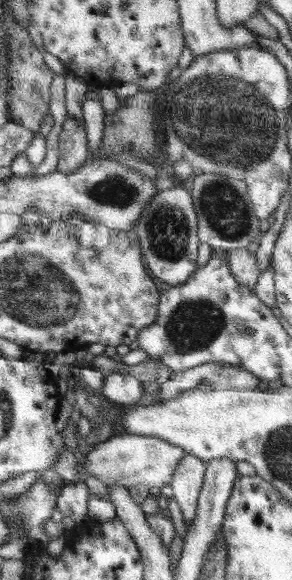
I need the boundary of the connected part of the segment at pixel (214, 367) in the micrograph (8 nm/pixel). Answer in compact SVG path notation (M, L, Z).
M222 361L203 363L198 367L172 372L169 379L160 385L160 402L178 397L181 392L198 387L217 390L254 389L261 381L253 373L238 365Z

